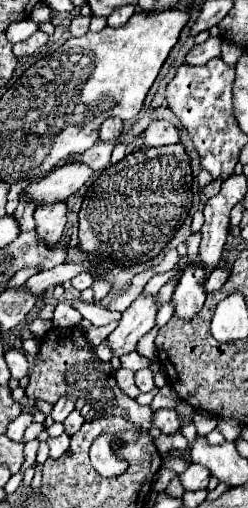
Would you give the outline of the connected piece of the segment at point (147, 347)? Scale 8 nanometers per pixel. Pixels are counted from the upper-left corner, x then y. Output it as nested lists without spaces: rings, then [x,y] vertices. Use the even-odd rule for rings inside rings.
[[[157,327],[152,328],[152,330],[150,330],[140,339],[137,346],[138,353],[148,358],[149,360],[154,360],[157,356],[157,354],[154,354],[156,352],[154,341],[158,334],[158,330],[159,329]]]

